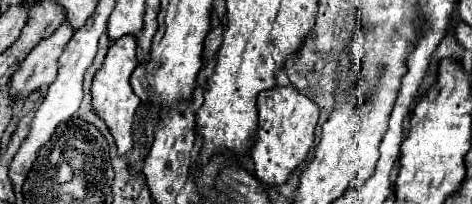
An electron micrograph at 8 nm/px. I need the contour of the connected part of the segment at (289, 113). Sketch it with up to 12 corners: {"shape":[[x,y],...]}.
{"shape":[[293,86],[263,90],[255,176],[285,184],[313,148],[319,108]]}

